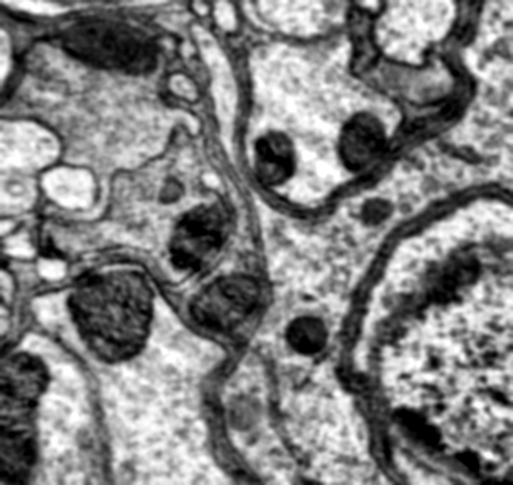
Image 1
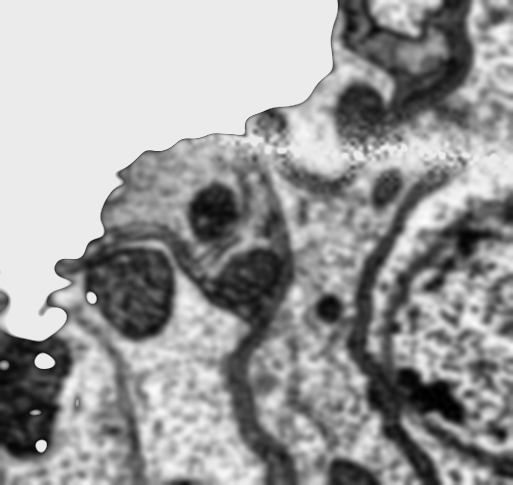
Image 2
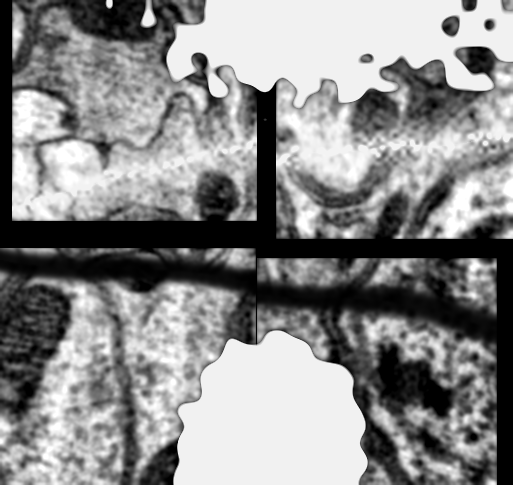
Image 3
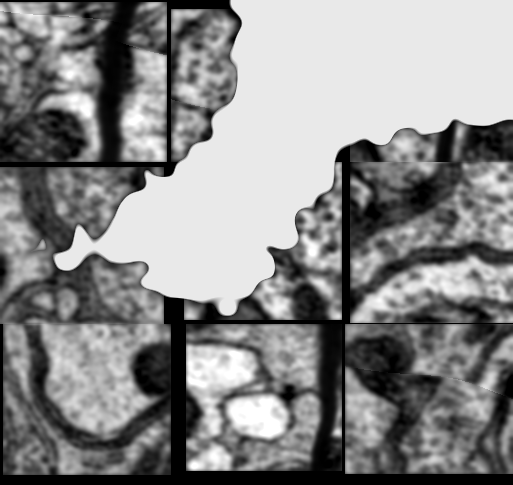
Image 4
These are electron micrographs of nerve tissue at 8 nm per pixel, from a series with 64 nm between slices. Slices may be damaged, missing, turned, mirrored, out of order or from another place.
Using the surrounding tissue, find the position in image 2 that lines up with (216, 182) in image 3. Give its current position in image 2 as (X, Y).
(207, 194)

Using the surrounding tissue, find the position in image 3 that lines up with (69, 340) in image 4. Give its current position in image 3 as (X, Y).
(287, 93)

